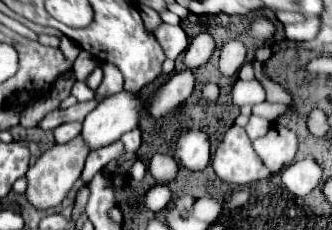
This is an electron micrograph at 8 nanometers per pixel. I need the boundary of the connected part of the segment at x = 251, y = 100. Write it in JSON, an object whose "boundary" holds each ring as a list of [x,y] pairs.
{"boundary":[[[252,79],[252,81],[236,81],[234,87],[232,87],[232,103],[236,107],[242,107],[242,105],[254,105],[254,103],[262,103],[266,99],[264,95],[264,89],[262,85]]]}

